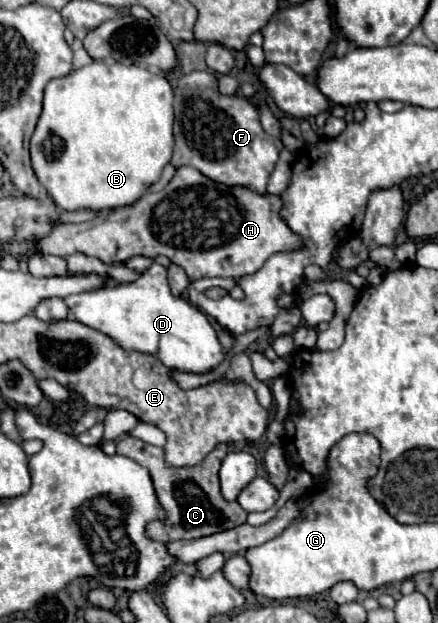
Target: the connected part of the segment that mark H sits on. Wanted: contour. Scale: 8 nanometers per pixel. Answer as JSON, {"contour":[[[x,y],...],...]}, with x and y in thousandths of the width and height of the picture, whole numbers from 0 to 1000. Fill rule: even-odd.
{"contour":[[[411,266],[374,305],[333,308],[306,327],[237,340],[205,356],[137,360],[82,392],[96,408],[155,411],[192,404],[228,414],[237,424],[279,424],[320,408],[342,414],[374,408],[420,430],[434,449],[489,443],[548,446],[594,433],[603,417],[630,404],[694,398],[689,379],[662,369],[639,337],[639,315],[594,315],[566,302],[521,302],[475,289],[438,266]]]}

